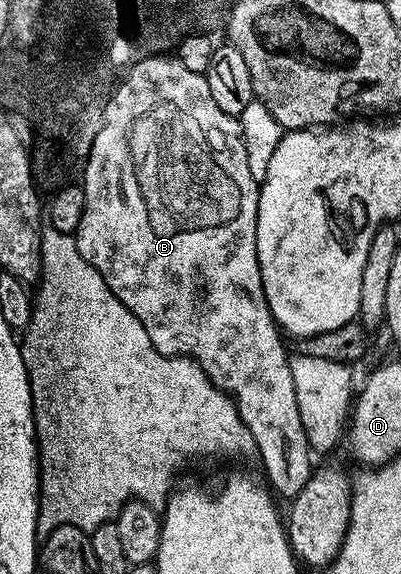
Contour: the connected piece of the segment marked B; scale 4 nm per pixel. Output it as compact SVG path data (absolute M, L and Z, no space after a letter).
M151 54L129 65L126 77L118 84L118 89L110 92L110 100L106 103L102 118L102 129L96 134L96 142L92 142L90 156L84 165L84 175L80 187L86 192L84 218L80 218L80 226L76 233L78 249L84 262L91 264L104 278L108 290L124 302L136 318L140 318L140 326L148 330L148 338L152 338L152 346L165 356L188 356L206 371L207 378L215 386L222 389L233 399L236 410L248 426L254 439L256 456L262 459L262 468L266 471L264 480L279 497L293 498L308 486L312 465L310 456L312 449L310 439L304 430L304 422L300 422L300 410L296 406L296 386L292 382L290 360L286 356L286 348L282 345L283 333L275 324L268 302L264 298L264 286L260 274L260 262L256 254L256 222L258 221L259 181L252 178L252 170L248 170L248 150L244 150L242 125L235 117L224 114L212 98L209 82L201 72L188 70L177 58L170 54Z

